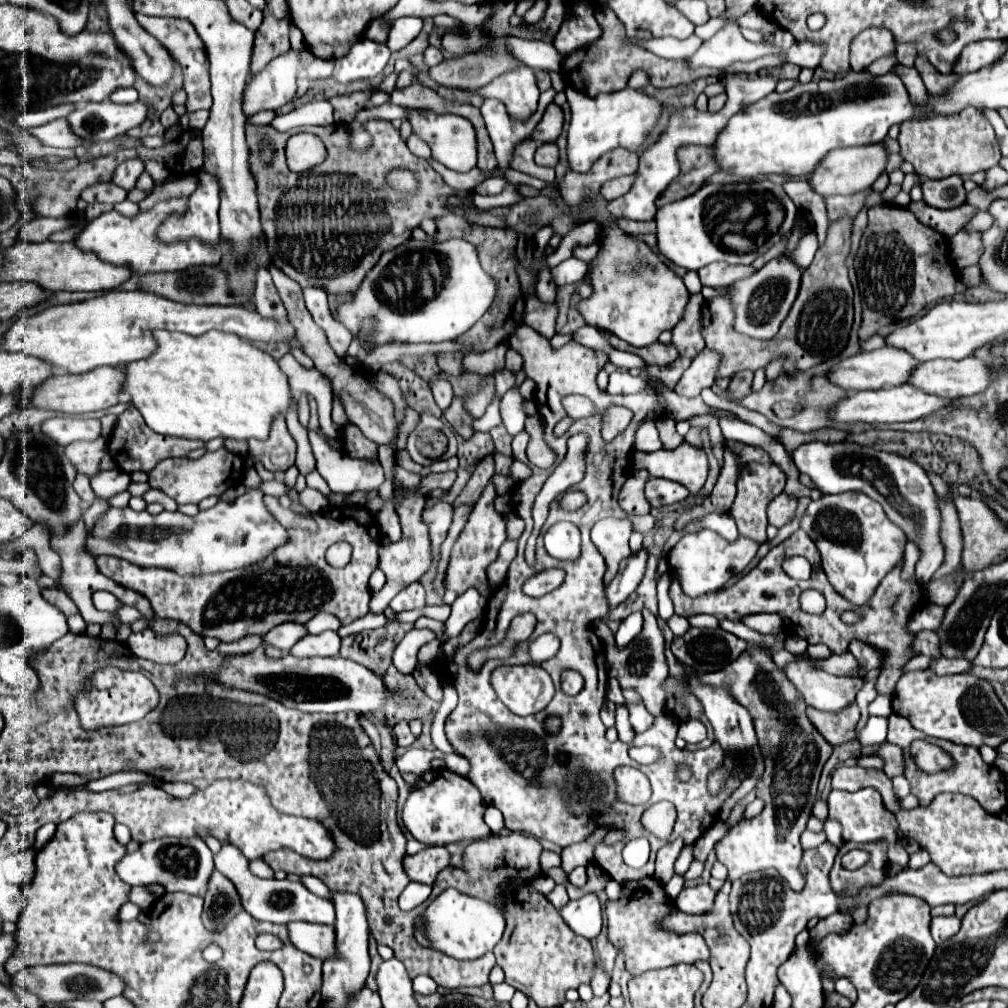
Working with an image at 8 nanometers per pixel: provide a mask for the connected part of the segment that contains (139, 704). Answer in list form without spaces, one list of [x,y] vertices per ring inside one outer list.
[[[109,666],[93,676],[93,688],[77,696],[75,708],[83,728],[99,728],[99,726],[117,726],[141,720],[157,706],[157,700],[159,700],[157,688],[143,674]]]

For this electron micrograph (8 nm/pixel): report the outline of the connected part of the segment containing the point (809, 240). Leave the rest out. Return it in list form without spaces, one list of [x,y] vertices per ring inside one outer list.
[[[811,232],[811,234],[803,236],[803,240],[799,242],[799,246],[797,246],[795,252],[791,252],[791,254],[787,252],[785,256],[791,258],[791,260],[795,260],[805,270],[805,268],[811,266],[813,258],[815,258],[815,252],[817,252],[817,236]]]

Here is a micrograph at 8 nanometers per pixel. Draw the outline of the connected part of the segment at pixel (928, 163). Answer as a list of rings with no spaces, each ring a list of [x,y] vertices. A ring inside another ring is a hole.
[[[897,66],[895,68],[901,74],[901,80],[911,96],[911,102],[923,112],[921,116],[907,120],[901,124],[901,134],[897,138],[901,146],[901,154],[907,162],[915,166],[915,172],[919,178],[939,180],[947,176],[971,176],[981,170],[989,170],[997,166],[1001,152],[997,146],[995,132],[991,124],[985,120],[983,112],[977,108],[965,108],[957,114],[937,114],[931,110],[925,110],[927,106],[927,88],[915,68]]]

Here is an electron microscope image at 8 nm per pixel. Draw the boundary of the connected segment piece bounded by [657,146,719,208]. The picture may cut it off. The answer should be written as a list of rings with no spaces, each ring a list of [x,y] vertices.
[[[681,146],[679,152],[677,152],[677,158],[679,158],[681,174],[659,196],[657,208],[695,194],[709,176],[719,172],[719,164],[715,160],[713,148],[705,148],[705,146]]]

